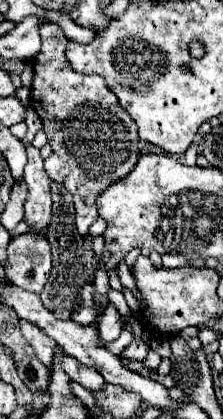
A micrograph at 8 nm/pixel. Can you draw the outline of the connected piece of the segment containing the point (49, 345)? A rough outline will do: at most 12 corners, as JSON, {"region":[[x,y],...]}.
{"region":[[20,320],[24,338],[34,354],[52,366],[54,340],[32,322]]}

